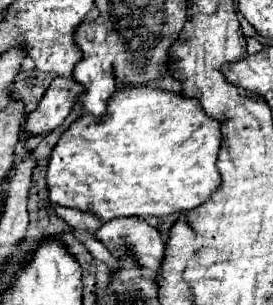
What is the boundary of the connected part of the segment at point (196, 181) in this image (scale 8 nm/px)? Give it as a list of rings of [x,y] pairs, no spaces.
[[[145,86],[145,88],[121,88],[107,100],[105,114],[81,116],[61,134],[57,146],[51,152],[47,174],[45,174],[47,188],[49,188],[49,202],[55,206],[67,206],[67,208],[77,208],[81,212],[91,212],[101,222],[107,222],[113,218],[123,218],[123,216],[137,216],[137,218],[157,216],[157,218],[161,218],[161,216],[173,214],[173,212],[187,212],[187,210],[193,210],[199,204],[203,204],[217,190],[217,184],[221,184],[221,180],[219,180],[221,176],[217,172],[217,148],[219,146],[221,146],[221,140],[217,140],[217,124],[213,124],[213,120],[209,120],[201,112],[201,104],[197,104],[197,100],[185,100],[181,94],[163,92],[163,90],[155,90],[149,86]]]

